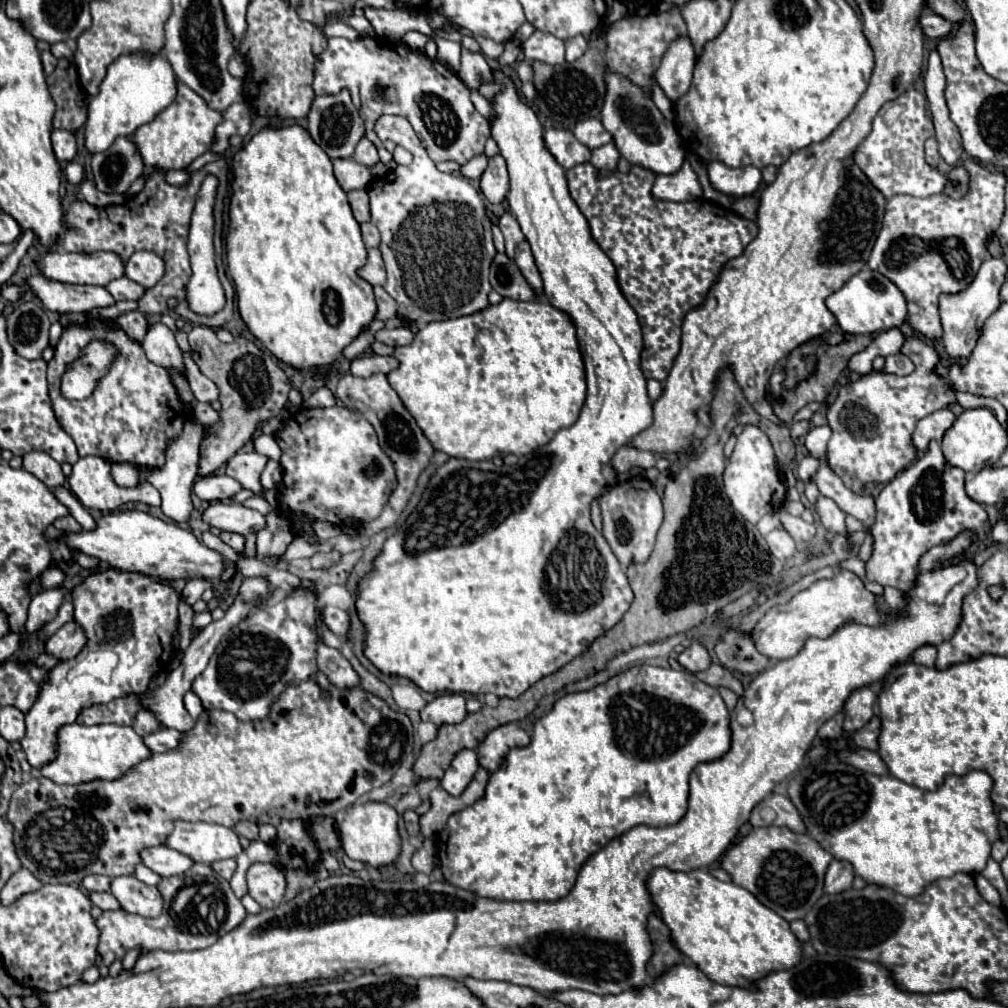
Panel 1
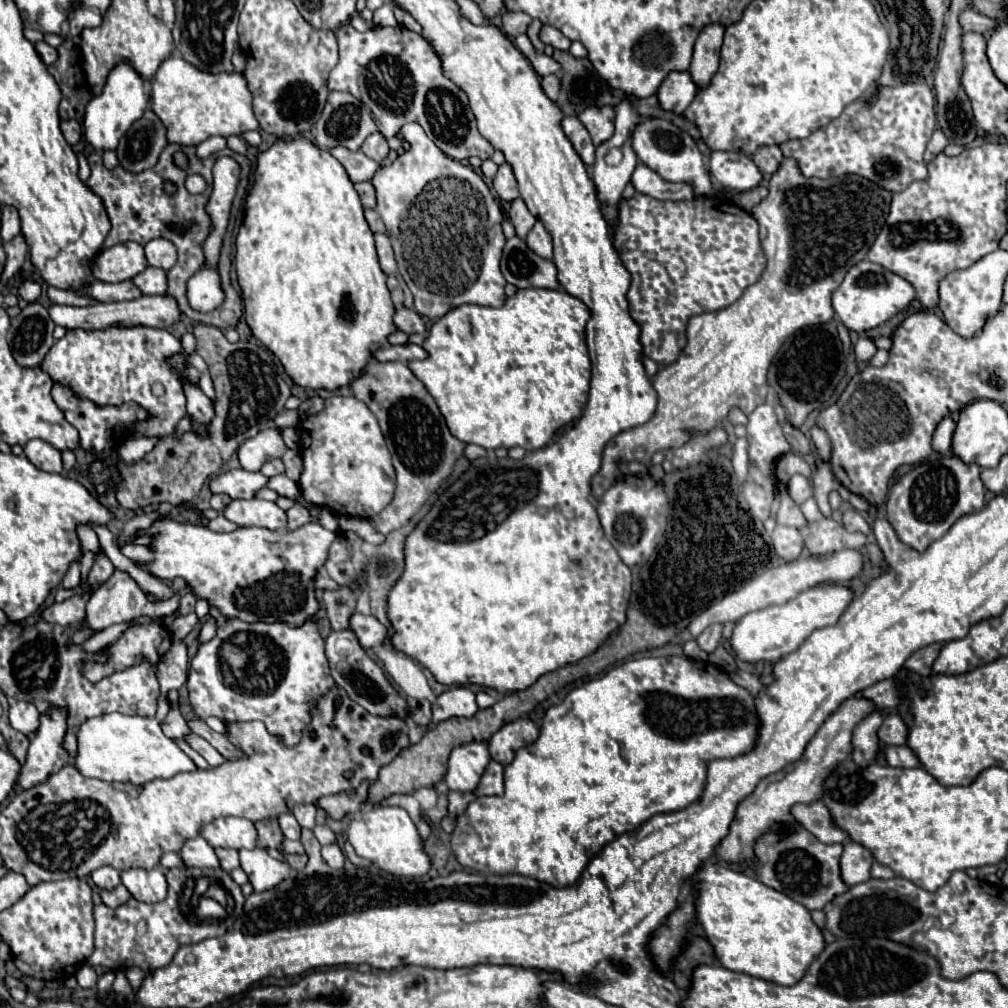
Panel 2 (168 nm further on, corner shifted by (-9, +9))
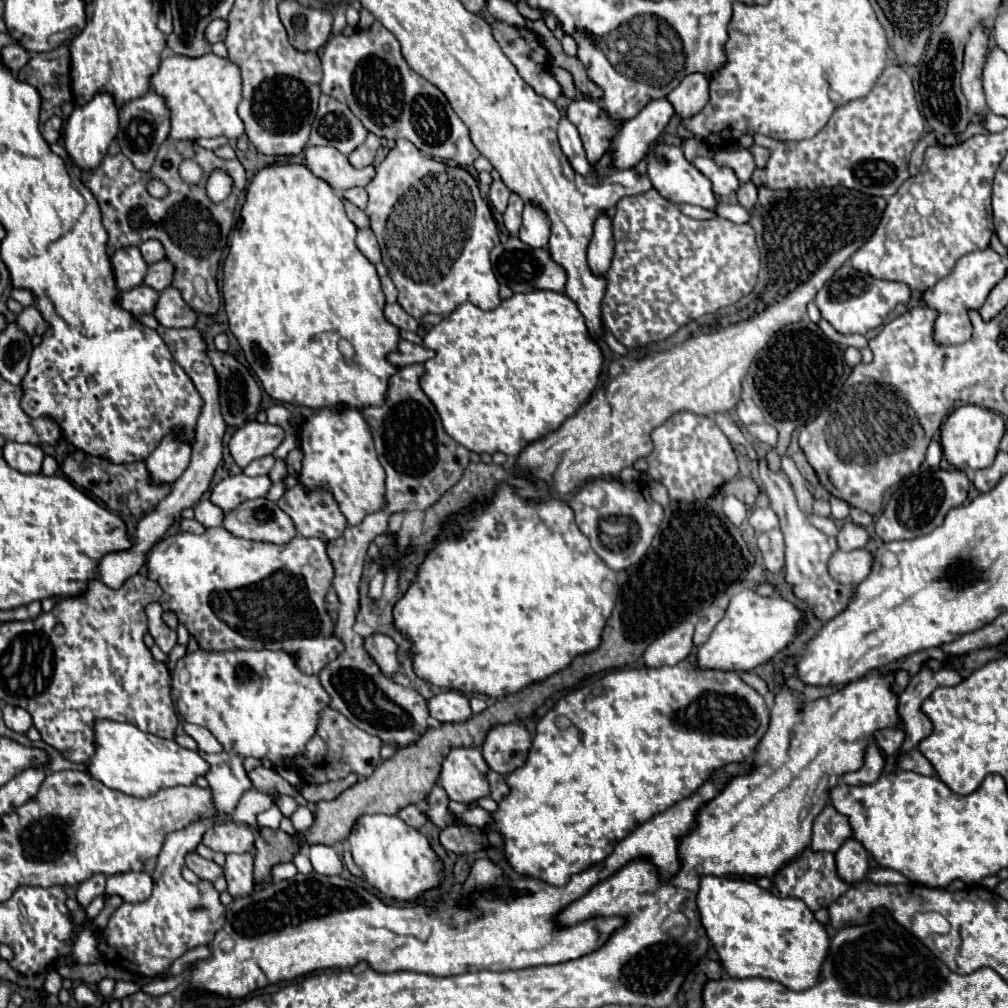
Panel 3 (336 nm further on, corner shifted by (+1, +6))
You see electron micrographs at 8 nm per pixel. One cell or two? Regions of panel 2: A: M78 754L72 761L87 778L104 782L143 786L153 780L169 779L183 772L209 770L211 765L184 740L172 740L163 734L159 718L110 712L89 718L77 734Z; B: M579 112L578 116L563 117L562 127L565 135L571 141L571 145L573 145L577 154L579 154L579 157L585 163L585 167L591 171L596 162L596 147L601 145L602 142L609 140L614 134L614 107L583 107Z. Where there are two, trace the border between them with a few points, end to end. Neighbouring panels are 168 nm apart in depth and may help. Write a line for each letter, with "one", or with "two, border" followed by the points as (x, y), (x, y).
A: two, border (176, 741), (188, 755), (198, 768)
B: two, border (577, 116), (587, 130), (595, 147)

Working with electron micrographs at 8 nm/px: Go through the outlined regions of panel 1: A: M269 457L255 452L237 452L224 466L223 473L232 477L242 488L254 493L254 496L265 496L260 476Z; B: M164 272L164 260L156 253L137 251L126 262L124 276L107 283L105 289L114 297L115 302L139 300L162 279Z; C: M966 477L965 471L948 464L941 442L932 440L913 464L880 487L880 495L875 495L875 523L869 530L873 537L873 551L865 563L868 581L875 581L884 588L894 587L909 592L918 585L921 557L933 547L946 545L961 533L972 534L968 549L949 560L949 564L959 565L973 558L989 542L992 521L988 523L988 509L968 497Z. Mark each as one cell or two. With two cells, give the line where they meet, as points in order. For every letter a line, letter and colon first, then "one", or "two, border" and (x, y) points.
A: one
B: two, border (124, 276), (138, 282), (147, 289)
C: one

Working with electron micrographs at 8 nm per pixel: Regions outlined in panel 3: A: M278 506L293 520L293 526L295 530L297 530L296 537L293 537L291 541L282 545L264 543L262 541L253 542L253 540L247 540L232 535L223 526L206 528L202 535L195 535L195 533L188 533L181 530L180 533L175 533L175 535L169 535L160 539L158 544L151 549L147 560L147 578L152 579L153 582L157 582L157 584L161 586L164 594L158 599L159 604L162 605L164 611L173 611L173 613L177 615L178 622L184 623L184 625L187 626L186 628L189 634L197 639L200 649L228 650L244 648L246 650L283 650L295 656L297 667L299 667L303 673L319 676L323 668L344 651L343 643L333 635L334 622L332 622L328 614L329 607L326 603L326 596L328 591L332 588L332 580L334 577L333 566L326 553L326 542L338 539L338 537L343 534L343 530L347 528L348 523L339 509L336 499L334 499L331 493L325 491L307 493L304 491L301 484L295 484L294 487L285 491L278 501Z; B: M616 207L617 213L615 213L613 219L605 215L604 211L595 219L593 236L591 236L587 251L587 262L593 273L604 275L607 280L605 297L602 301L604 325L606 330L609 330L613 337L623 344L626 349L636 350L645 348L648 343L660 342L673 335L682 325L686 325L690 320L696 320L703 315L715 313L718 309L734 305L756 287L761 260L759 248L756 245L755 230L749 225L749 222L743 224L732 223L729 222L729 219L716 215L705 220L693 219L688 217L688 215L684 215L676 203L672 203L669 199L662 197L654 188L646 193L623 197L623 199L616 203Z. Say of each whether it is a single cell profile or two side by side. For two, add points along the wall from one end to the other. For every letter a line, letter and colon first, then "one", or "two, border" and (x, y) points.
A: two, border (297, 534), (317, 536), (325, 542)
B: two, border (612, 219), (613, 254), (605, 274)

